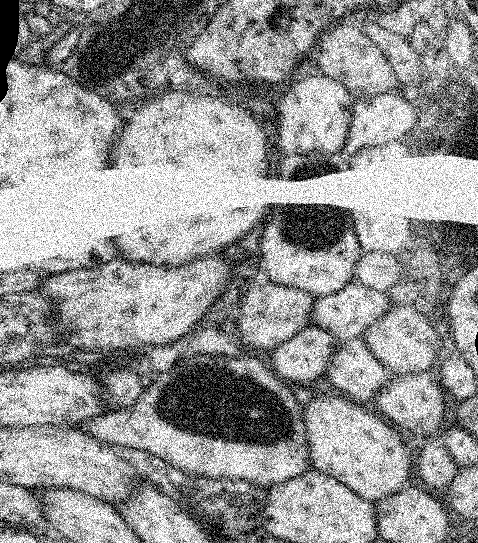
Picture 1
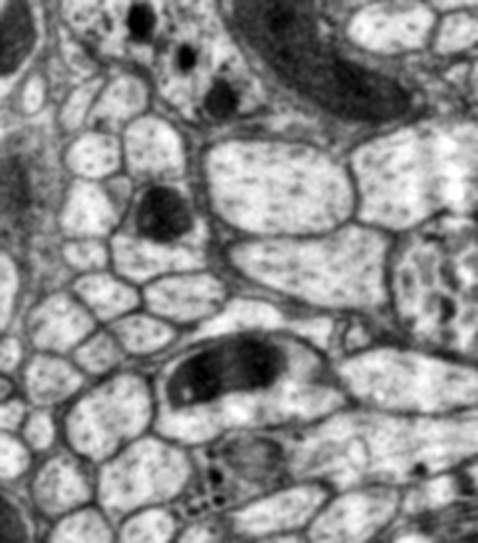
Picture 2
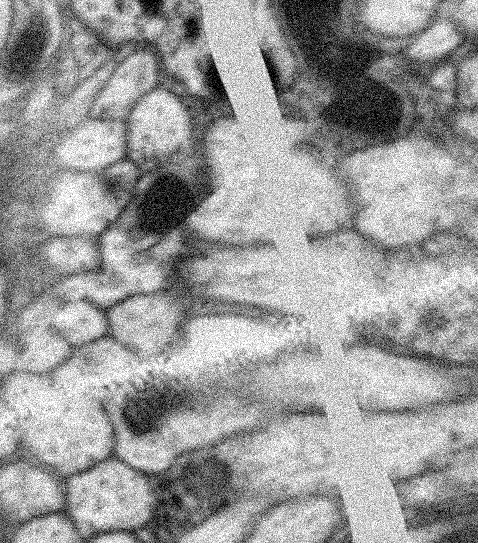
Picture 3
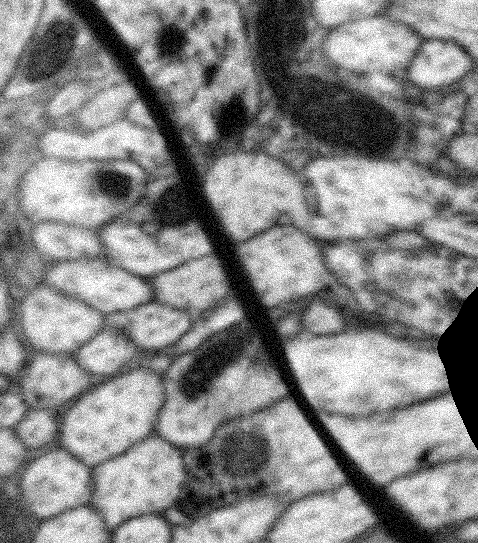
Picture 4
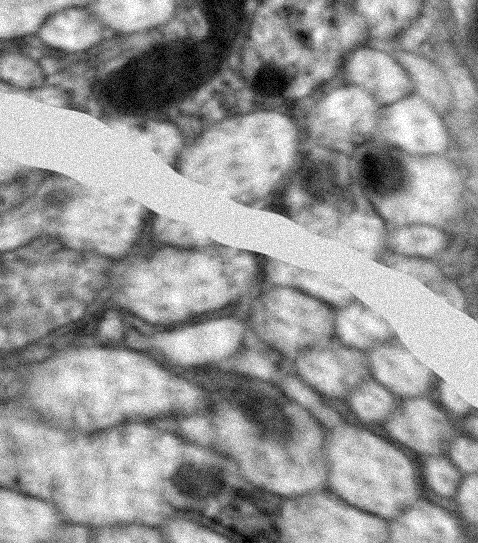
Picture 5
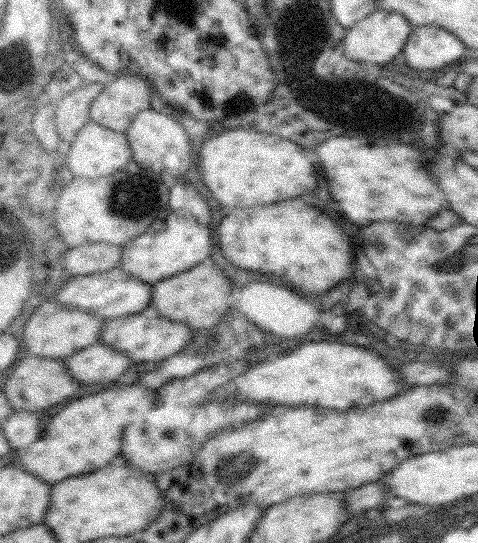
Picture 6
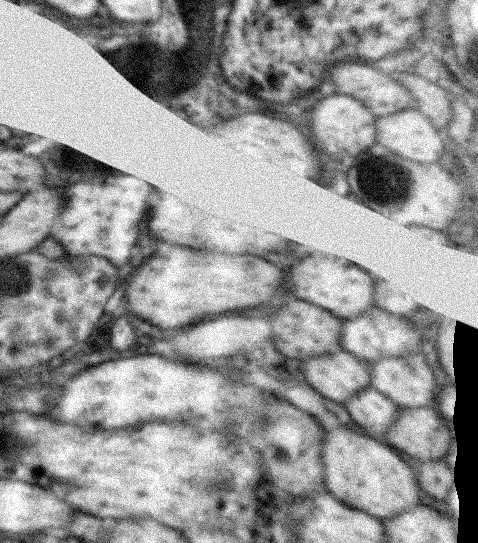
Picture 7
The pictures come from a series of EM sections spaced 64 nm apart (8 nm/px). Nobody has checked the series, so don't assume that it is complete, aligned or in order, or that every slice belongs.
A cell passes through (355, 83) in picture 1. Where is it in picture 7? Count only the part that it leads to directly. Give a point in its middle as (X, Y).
(385, 96)

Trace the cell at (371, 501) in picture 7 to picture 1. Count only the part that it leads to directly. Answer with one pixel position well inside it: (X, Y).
(346, 442)

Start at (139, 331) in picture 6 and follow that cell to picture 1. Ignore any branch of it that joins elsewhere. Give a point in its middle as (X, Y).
(305, 357)

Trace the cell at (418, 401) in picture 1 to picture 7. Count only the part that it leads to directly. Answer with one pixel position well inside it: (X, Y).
(419, 433)

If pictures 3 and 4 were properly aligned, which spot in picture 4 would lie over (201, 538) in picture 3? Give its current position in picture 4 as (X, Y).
(234, 520)

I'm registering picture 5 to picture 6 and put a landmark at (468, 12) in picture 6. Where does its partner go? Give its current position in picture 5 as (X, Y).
(36, 0)

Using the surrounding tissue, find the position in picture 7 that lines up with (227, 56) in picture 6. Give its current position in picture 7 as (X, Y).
(251, 32)

